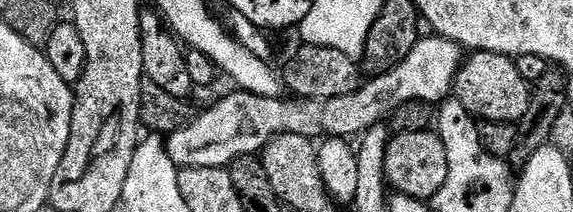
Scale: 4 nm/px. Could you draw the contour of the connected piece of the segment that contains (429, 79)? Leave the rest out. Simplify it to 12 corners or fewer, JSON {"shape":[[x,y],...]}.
{"shape":[[461,45],[326,100],[233,90],[168,133],[178,169],[228,168],[279,134],[360,138],[452,93]]}

